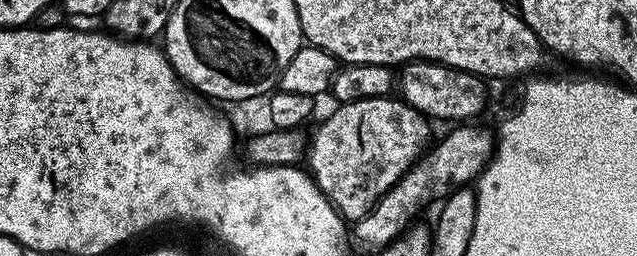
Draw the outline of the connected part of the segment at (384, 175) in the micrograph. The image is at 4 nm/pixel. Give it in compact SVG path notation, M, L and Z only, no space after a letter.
M365 98L361 102L339 104L336 109L315 133L310 133L305 164L316 186L325 193L344 221L358 222L370 214L379 199L424 155L423 147L431 136L431 128L427 125L430 124L428 117L401 98Z

